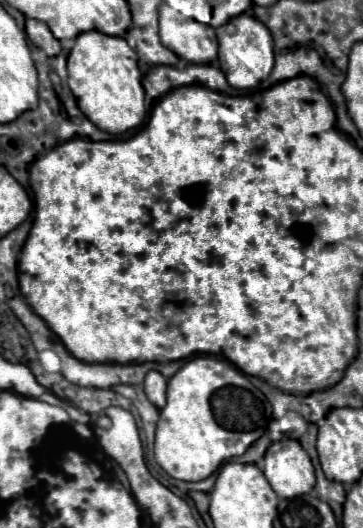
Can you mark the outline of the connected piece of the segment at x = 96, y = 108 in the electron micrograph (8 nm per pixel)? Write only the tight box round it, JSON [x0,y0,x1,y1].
[67,30,145,134]

